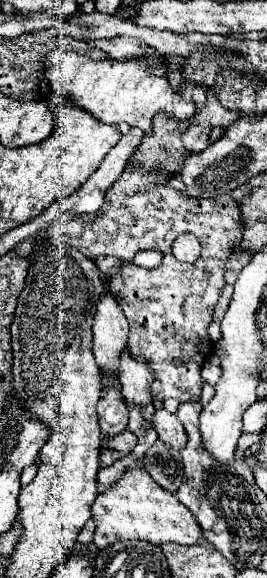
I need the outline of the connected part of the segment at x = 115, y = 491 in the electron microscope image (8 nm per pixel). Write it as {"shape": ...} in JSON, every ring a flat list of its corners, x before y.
{"shape":[[144,468,128,470,122,480,100,494,92,504,92,518,96,522,94,544,98,546,98,550,104,550,108,544,120,540,144,540,154,546,160,546,164,542,194,546,204,540,190,510,180,504,174,494,160,488]]}

